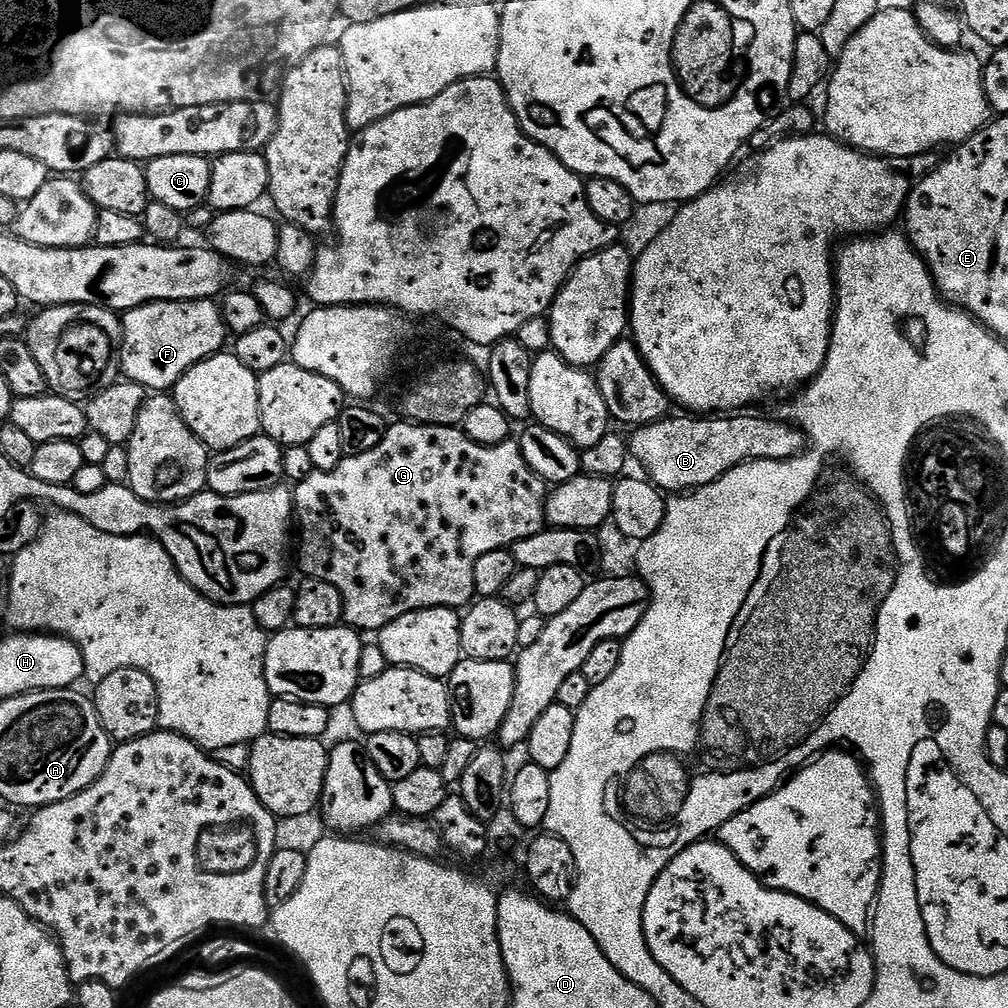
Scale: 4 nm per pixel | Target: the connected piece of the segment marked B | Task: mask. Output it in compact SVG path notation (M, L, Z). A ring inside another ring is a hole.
M669 414L653 424L644 424L635 429L628 440L628 451L642 464L647 479L668 494L683 494L707 484L714 483L739 464L749 464L752 460L789 460L800 455L806 447L805 437L799 428L783 418L767 420L764 416L744 416L748 414Z

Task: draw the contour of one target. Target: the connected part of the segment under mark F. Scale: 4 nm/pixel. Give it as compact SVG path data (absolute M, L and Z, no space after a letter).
M215 299L159 300L157 304L143 304L123 313L122 327L121 373L156 394L175 389L186 370L207 356L217 355L230 340L224 314Z

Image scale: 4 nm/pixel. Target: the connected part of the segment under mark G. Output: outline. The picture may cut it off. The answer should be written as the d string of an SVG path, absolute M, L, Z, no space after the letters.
M403 422L385 427L382 442L374 446L374 450L366 450L366 454L345 456L343 462L329 472L317 472L299 481L292 492L294 505L294 524L300 527L300 568L303 575L310 580L330 582L340 596L344 607L343 623L361 633L379 633L394 618L402 618L402 614L417 612L423 608L454 608L464 610L473 603L476 596L474 586L474 562L482 558L482 554L490 554L490 550L499 548L511 549L522 538L530 538L543 532L546 527L544 519L544 502L546 499L546 482L530 466L526 466L526 458L522 458L522 450L515 439L509 438L498 446L482 446L474 442L459 427L447 428L441 424L418 424Z

